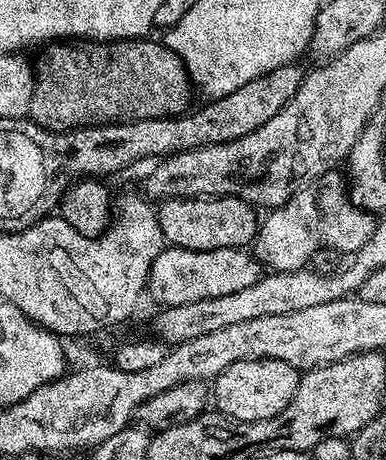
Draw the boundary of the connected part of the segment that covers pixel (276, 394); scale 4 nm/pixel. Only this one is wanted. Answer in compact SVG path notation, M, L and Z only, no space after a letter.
M254 359L237 361L229 365L213 380L213 403L216 403L218 414L237 421L261 421L281 413L293 393L299 388L300 370L285 361L276 359Z

